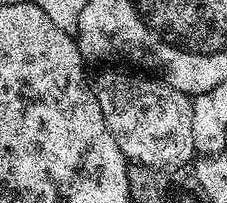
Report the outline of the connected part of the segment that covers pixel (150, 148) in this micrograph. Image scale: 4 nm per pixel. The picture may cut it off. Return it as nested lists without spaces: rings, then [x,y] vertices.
[[[107,68],[104,74],[94,75],[93,89],[97,96],[97,104],[101,104],[101,112],[105,116],[105,124],[109,124],[109,132],[113,132],[113,140],[117,140],[117,148],[127,158],[128,163],[147,166],[150,170],[169,170],[183,168],[196,157],[193,140],[194,108],[192,99],[173,88],[167,82],[143,72],[126,74],[123,70]]]

